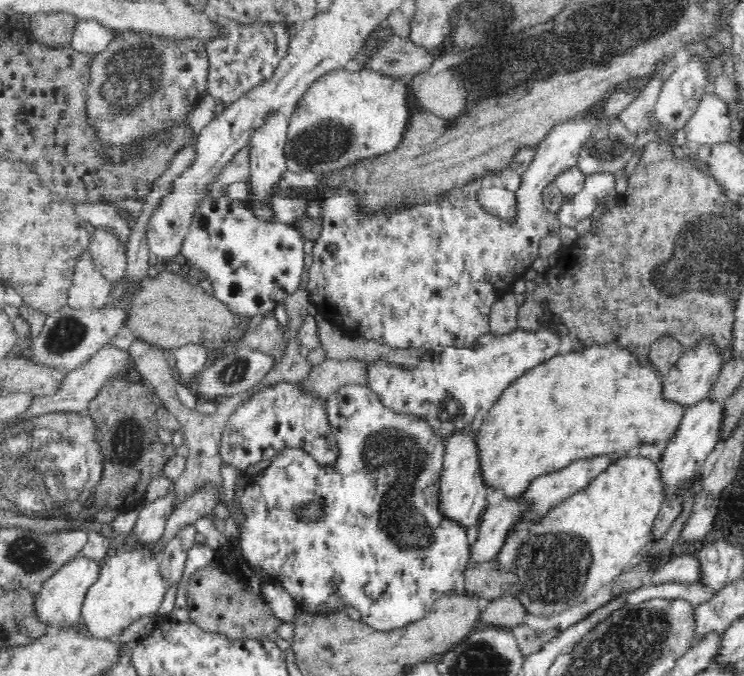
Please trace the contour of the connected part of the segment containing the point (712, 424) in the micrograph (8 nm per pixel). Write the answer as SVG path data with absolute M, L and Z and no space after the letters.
M710 396L685 408L680 429L674 434L669 443L662 446L664 452L662 452L661 456L662 468L660 472L666 485L665 497L671 495L682 481L695 476L708 454L716 448L718 442L722 441L724 412L724 403L718 399L710 399Z

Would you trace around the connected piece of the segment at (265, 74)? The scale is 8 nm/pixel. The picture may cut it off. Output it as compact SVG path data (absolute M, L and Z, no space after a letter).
M214 15L214 20L226 27L228 36L212 40L206 46L208 55L207 89L212 96L216 97L216 100L221 100L224 106L229 105L244 92L258 86L273 75L278 63L286 56L290 42L287 28L290 24L266 23L245 26L219 15Z

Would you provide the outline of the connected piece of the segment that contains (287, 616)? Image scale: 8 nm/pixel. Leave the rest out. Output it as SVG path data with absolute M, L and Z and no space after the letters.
M265 581L261 585L262 598L271 608L274 617L282 623L290 624L297 616L299 607L290 592L274 581Z

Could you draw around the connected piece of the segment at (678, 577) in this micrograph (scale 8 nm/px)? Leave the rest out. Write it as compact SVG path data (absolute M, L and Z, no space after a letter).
M674 555L664 566L652 574L652 584L660 585L665 582L700 583L702 580L702 563L696 556Z

